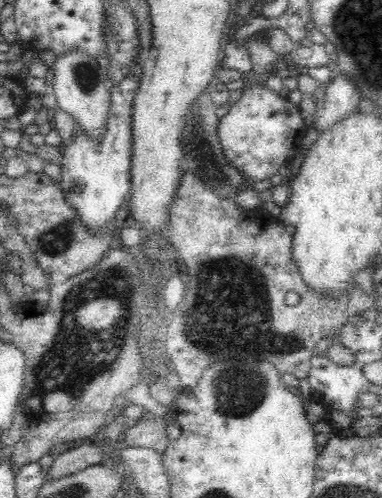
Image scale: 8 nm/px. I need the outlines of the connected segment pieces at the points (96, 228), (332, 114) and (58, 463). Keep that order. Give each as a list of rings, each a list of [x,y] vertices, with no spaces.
[[[136,64],[128,76],[118,84],[110,84],[110,116],[101,141],[94,141],[77,129],[72,142],[63,154],[61,162],[61,178],[59,179],[62,197],[74,214],[88,227],[88,231],[99,233],[107,228],[108,223],[115,220],[120,206],[129,194],[130,162],[132,160],[132,122],[134,96],[138,90],[142,65]]]
[[[342,73],[331,80],[324,90],[323,108],[319,111],[314,126],[320,133],[329,131],[338,122],[354,114],[360,102],[358,87],[354,86],[350,78]]]
[[[90,440],[85,444],[80,444],[79,448],[72,448],[60,454],[51,468],[47,471],[45,482],[52,482],[64,476],[79,472],[88,466],[101,463],[103,441]]]

